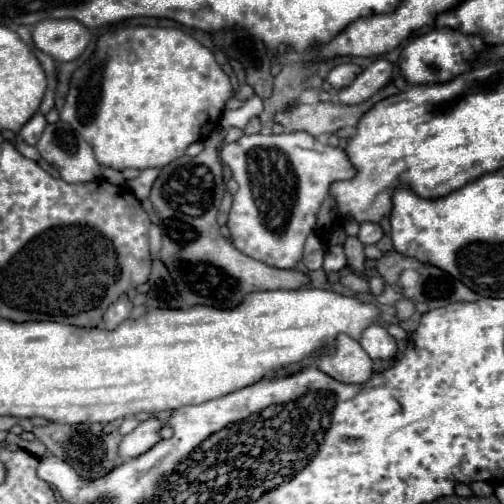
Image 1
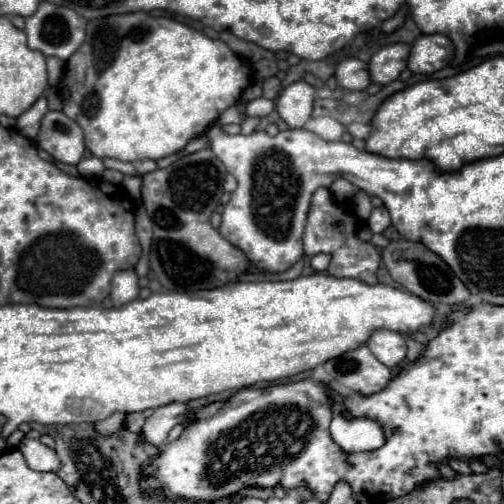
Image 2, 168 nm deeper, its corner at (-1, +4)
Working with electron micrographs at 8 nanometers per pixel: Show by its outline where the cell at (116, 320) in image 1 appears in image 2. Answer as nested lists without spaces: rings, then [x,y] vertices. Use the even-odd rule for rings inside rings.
[[[133,268],[117,270],[113,274],[113,282],[111,282],[111,302],[113,302],[113,306],[127,304],[127,302],[135,300],[137,294],[139,294],[139,278],[137,278],[135,270]]]

